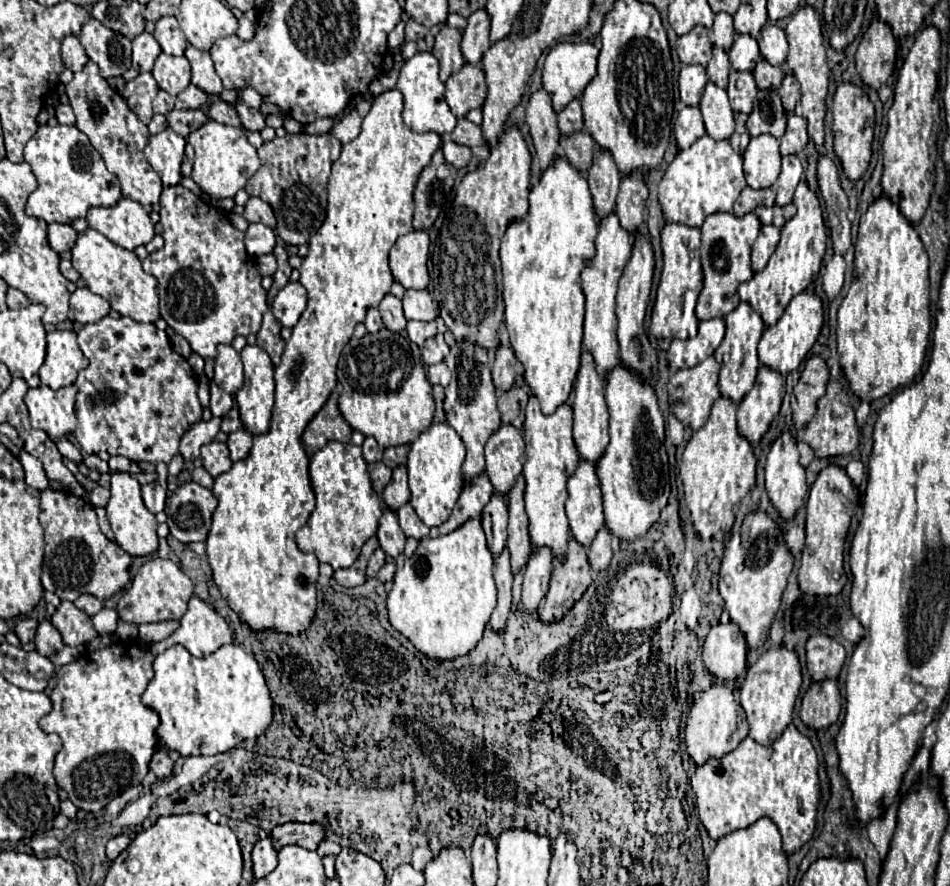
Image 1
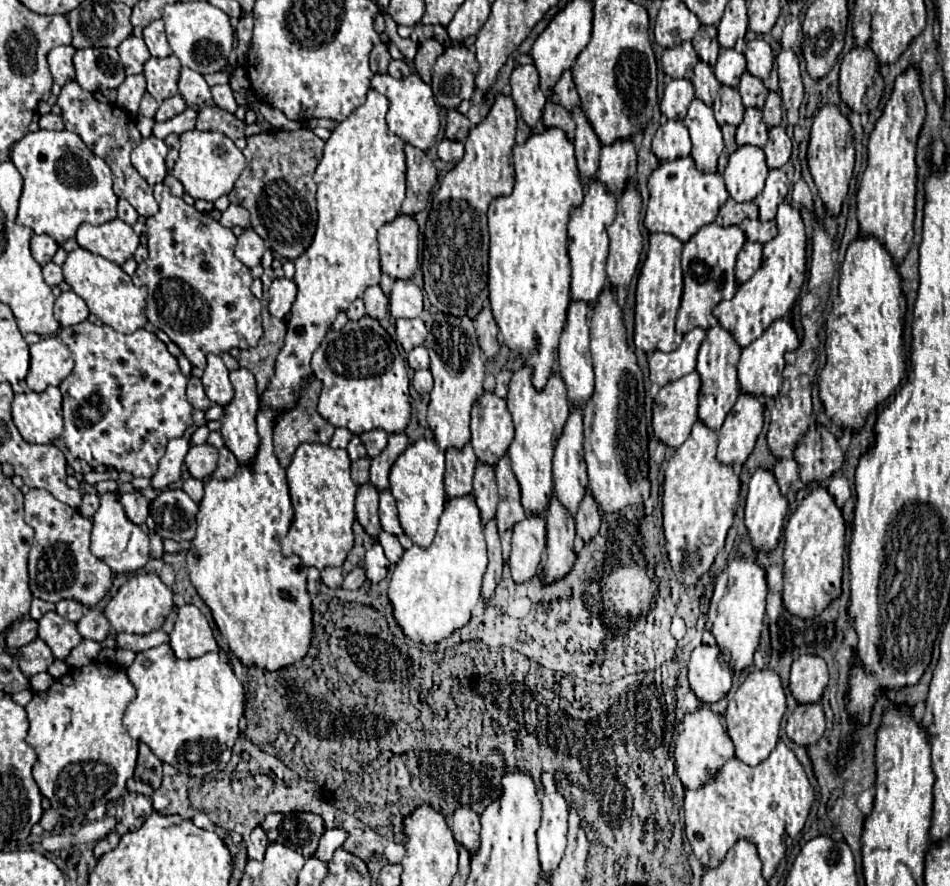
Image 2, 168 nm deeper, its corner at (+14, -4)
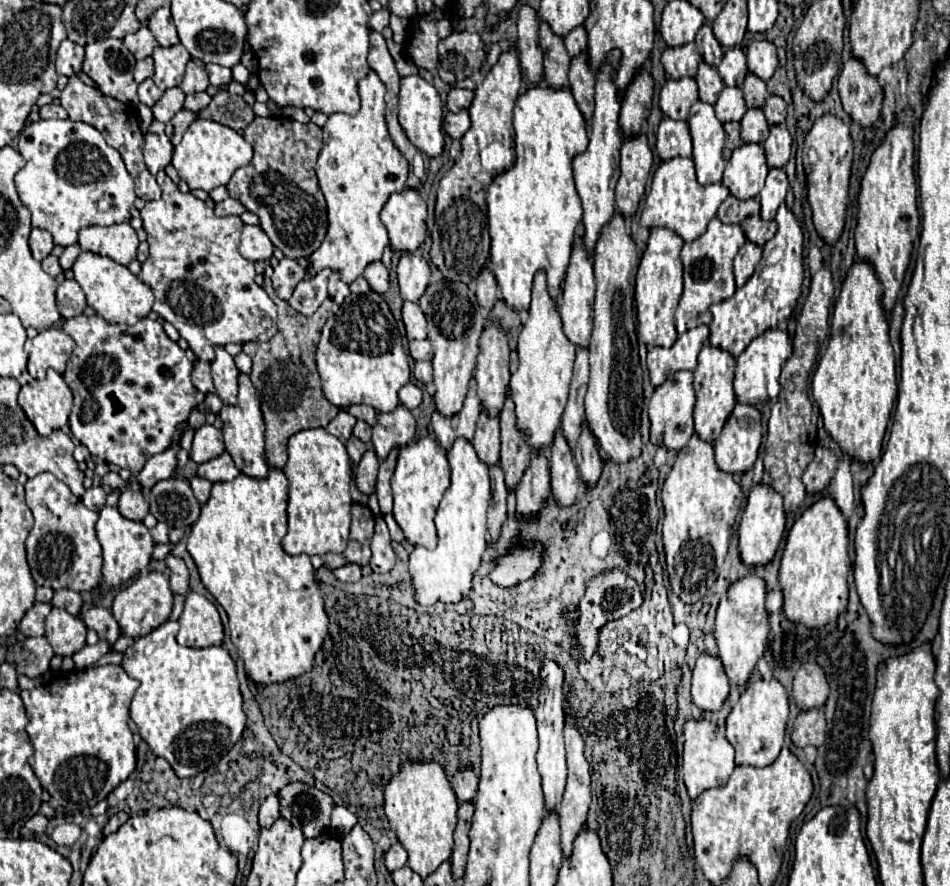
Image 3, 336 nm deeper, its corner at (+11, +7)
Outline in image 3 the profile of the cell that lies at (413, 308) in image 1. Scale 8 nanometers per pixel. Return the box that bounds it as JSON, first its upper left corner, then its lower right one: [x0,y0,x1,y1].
[396,252,430,302]

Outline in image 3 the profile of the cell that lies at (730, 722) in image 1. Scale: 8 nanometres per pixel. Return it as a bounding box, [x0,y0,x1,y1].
[682,720,736,800]

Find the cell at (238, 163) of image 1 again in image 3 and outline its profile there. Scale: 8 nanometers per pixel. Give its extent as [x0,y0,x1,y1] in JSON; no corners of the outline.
[172,118,252,192]

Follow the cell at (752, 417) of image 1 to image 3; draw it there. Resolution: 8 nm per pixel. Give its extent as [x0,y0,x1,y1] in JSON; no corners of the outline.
[714,404,762,476]

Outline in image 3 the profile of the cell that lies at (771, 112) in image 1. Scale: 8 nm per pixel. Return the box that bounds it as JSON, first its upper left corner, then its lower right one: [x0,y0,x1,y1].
[740,108,768,144]

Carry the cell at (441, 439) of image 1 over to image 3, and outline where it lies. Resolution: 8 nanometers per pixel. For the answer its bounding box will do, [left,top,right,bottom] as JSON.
[392,438,450,550]

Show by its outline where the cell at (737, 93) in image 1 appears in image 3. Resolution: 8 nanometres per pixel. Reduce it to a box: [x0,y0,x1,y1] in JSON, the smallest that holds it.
[714,86,748,124]

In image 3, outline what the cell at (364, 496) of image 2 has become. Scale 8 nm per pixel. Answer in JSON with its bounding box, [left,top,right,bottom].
[356,446,380,494]

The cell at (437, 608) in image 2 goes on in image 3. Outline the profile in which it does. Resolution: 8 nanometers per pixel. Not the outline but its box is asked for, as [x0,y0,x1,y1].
[410,438,490,606]

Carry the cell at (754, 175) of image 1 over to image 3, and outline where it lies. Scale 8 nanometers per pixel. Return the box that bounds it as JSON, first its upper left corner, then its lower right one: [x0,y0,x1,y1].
[722,144,768,200]

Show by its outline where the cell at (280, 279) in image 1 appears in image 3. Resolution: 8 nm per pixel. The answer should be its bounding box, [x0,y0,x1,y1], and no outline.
[244,276,338,468]

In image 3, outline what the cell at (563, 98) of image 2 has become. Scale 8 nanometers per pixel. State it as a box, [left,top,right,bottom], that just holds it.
[566,26,588,56]

